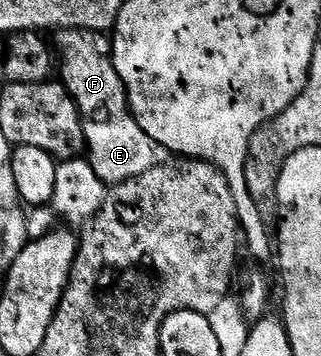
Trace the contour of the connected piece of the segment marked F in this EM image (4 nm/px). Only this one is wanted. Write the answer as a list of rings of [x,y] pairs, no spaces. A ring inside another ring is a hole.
[[[59,29],[55,37],[55,49],[59,54],[59,80],[71,99],[75,99],[82,115],[93,119],[98,115],[124,114],[129,107],[129,96],[123,79],[119,79],[119,71],[115,71],[112,40],[105,33],[86,29]]]

